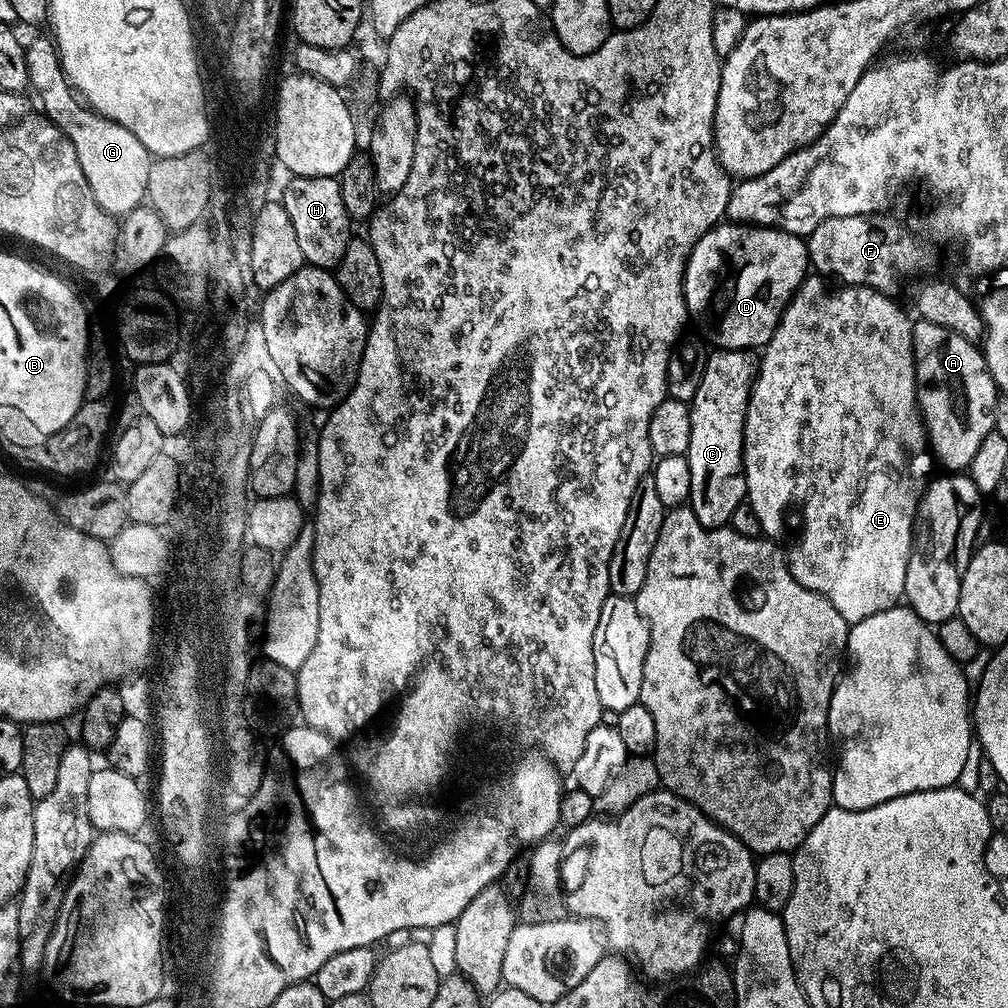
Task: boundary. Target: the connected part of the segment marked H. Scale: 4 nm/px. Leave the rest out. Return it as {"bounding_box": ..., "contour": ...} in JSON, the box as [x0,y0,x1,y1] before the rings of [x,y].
{"bounding_box":[283,176,354,270],"contour":[[[293,176],[286,186],[283,205],[286,214],[290,214],[290,222],[294,222],[294,234],[298,238],[298,247],[304,255],[305,265],[325,270],[335,269],[340,263],[342,254],[346,254],[348,241],[354,236],[352,232],[354,221],[342,203],[339,179],[335,176]]]}

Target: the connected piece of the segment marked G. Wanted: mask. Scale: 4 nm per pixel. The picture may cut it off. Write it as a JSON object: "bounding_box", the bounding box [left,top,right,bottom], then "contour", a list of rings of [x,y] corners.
{"bounding_box":[24,37,151,216],"contour":[[[51,37],[32,39],[25,45],[24,52],[29,87],[38,94],[44,115],[70,138],[82,172],[94,190],[95,200],[115,216],[125,216],[139,207],[147,197],[151,153],[126,127],[101,116],[77,99]]]}

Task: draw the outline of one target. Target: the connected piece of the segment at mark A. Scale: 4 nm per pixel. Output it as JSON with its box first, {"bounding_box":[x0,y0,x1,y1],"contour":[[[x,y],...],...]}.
{"bounding_box":[912,319,998,473],"contour":[[[917,319],[913,323],[912,353],[916,359],[916,379],[919,381],[923,407],[928,407],[933,412],[933,416],[926,420],[930,451],[939,467],[941,464],[949,473],[959,473],[967,469],[978,446],[982,446],[982,438],[986,438],[986,434],[995,429],[995,406],[998,397],[996,380],[990,374],[988,363],[984,361],[983,351],[973,341],[962,338],[962,334],[946,326],[934,326],[934,322]]]}

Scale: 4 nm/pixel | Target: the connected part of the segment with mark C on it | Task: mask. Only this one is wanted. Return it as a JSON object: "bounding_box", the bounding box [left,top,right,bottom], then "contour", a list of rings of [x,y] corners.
{"bounding_box":[688,350,753,528],"contour":[[[716,350],[704,367],[698,394],[690,402],[690,494],[688,500],[702,526],[722,528],[734,510],[745,503],[748,487],[744,477],[744,423],[752,393],[748,367],[753,357],[744,350]]]}

